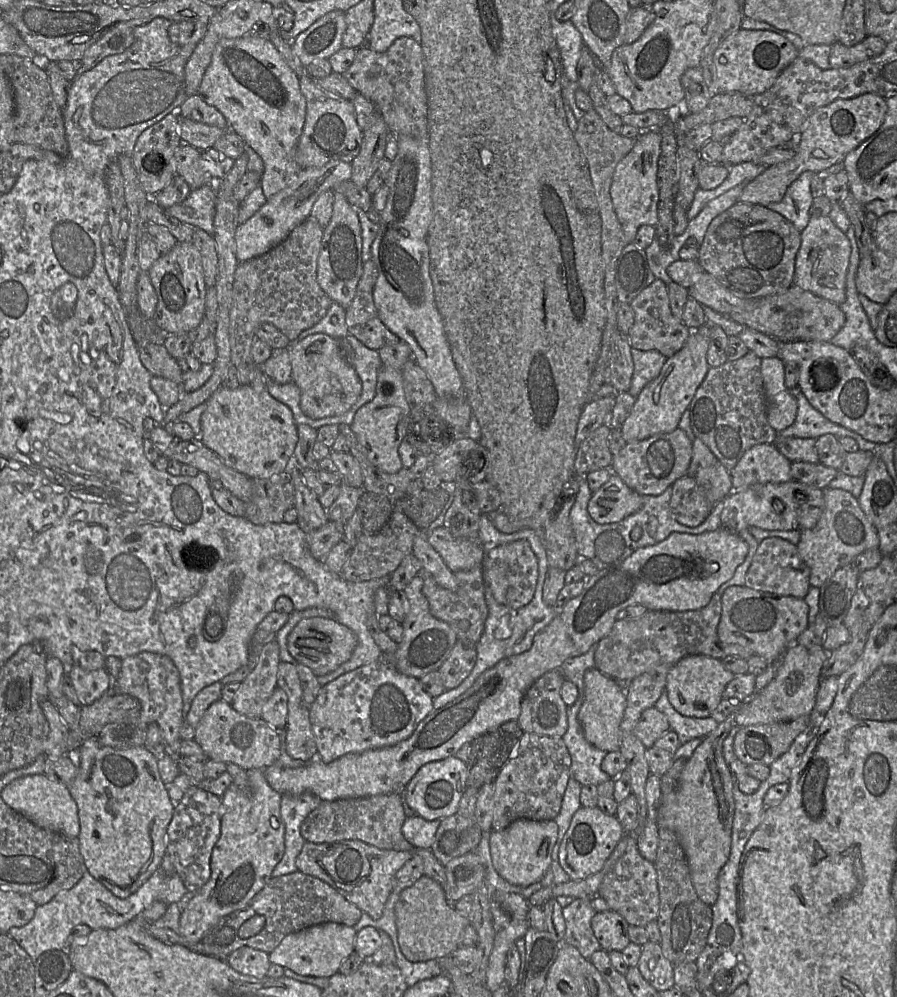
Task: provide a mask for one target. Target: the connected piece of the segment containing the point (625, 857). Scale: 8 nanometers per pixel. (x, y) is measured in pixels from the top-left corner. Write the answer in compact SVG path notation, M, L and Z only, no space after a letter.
M626 834L624 838L627 839L625 852L604 876L598 896L606 901L611 911L623 916L629 925L645 927L649 922L657 921L659 914L657 872L654 864L641 856L636 837Z

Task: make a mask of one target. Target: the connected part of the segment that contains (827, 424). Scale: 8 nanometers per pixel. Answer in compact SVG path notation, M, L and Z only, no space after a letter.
M800 391L793 392L797 398L797 416L794 423L779 432L782 437L814 438L832 434L836 437L850 437L854 439L861 451L873 451L877 444L864 439L862 436L843 426L827 419L821 412L816 410Z

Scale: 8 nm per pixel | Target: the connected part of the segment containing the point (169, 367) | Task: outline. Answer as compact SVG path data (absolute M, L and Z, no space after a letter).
M153 343L136 345L142 364L152 375L166 378L181 386L183 371L164 345Z

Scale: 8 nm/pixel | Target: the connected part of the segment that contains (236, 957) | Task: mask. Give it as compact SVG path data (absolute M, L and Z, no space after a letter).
M249 946L235 950L226 961L235 971L256 978L265 977L272 964L267 952Z

